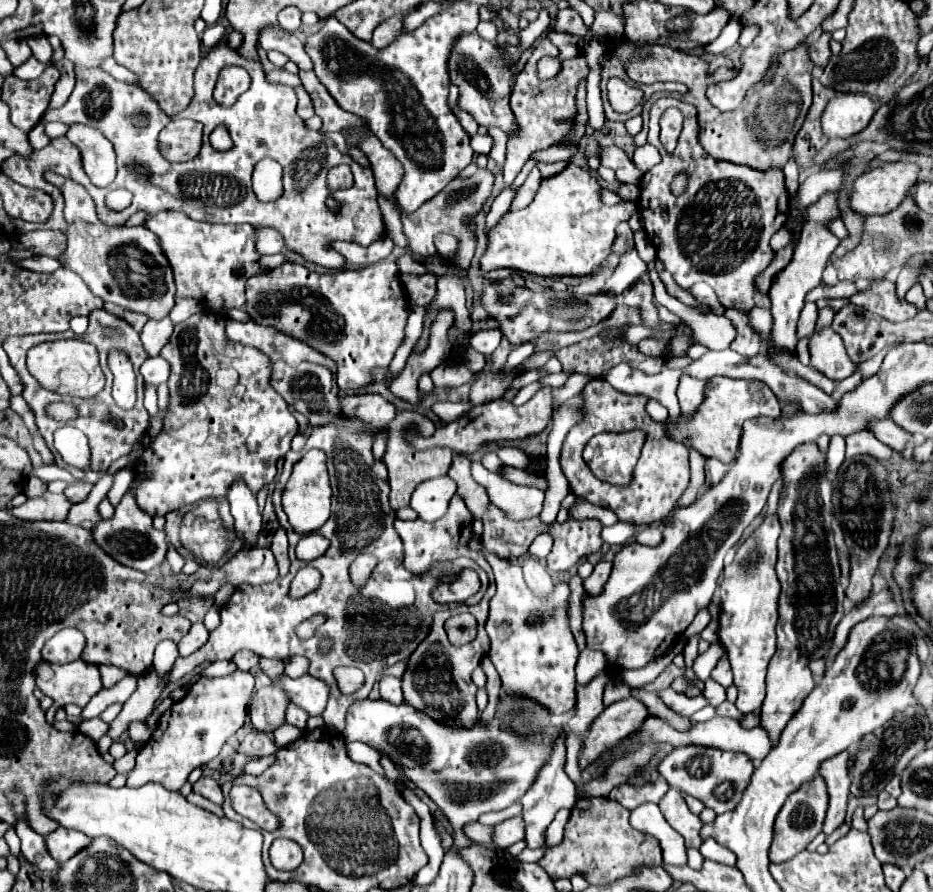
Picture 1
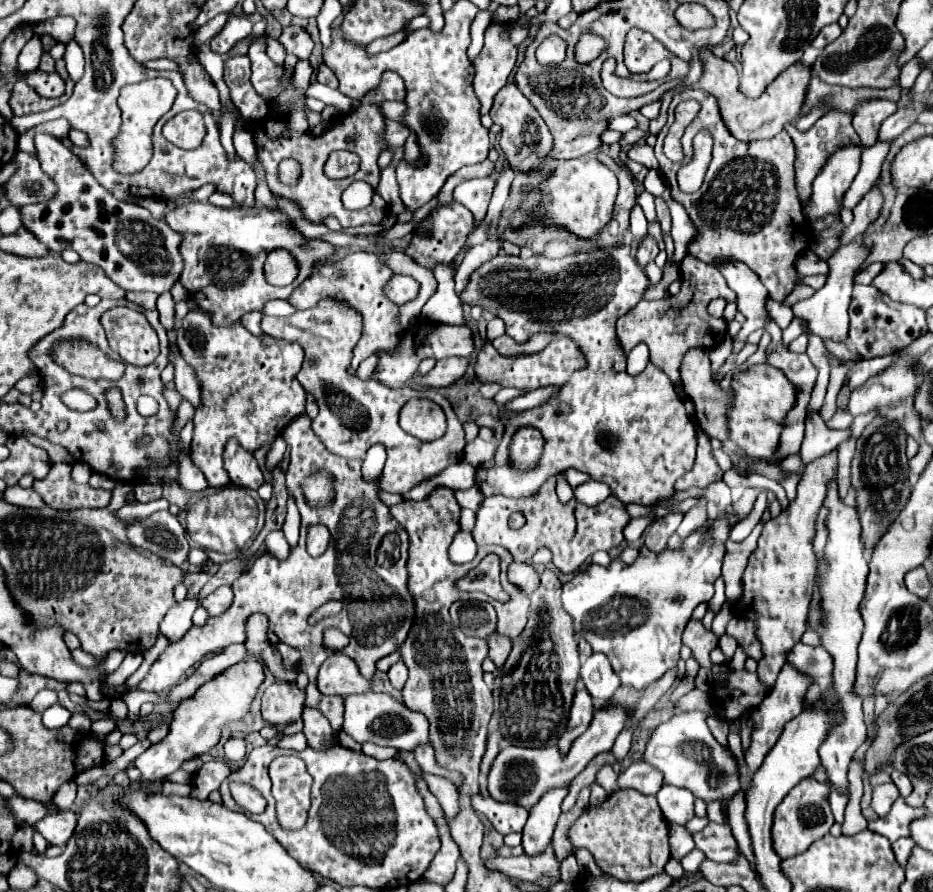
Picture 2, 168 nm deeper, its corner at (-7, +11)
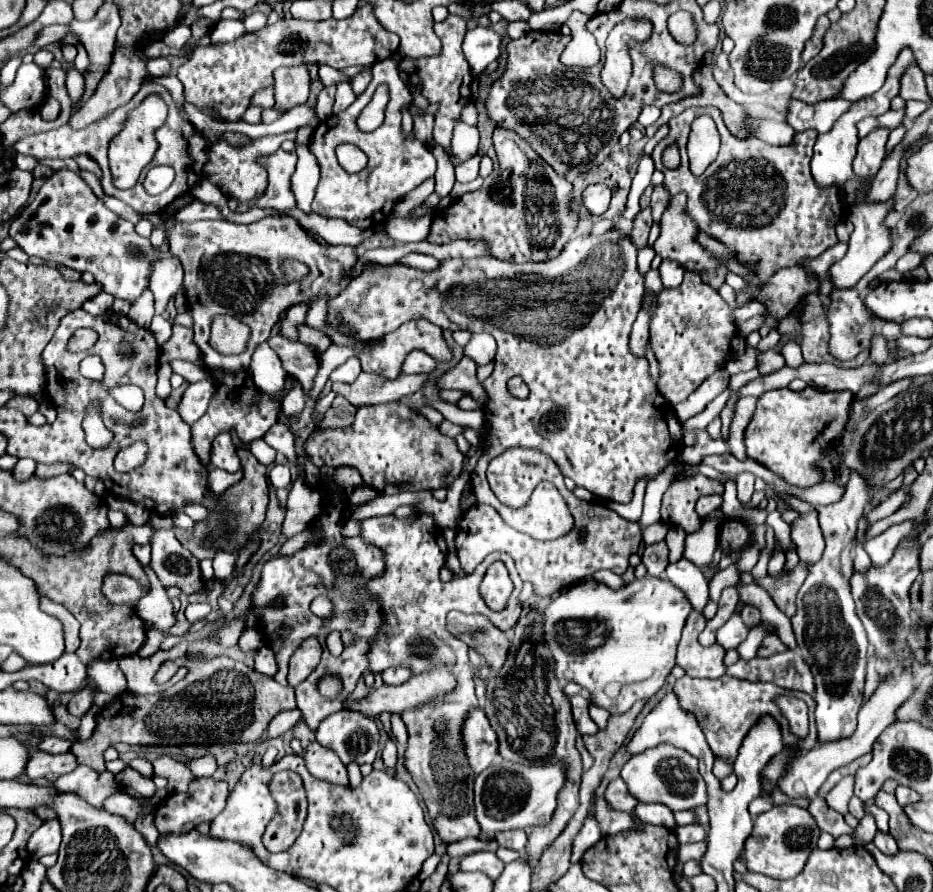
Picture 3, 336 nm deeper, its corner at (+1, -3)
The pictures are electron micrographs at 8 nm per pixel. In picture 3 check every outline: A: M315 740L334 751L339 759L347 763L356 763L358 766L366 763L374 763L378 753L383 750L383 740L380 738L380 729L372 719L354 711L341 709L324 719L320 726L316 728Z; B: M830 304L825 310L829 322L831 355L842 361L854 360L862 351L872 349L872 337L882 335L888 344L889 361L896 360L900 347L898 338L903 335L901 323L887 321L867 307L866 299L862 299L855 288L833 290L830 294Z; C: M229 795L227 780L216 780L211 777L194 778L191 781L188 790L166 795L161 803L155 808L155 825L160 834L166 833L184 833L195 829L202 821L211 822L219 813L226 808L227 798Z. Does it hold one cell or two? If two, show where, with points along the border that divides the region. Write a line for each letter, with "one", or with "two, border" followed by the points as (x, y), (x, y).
A: one
B: one
C: one

